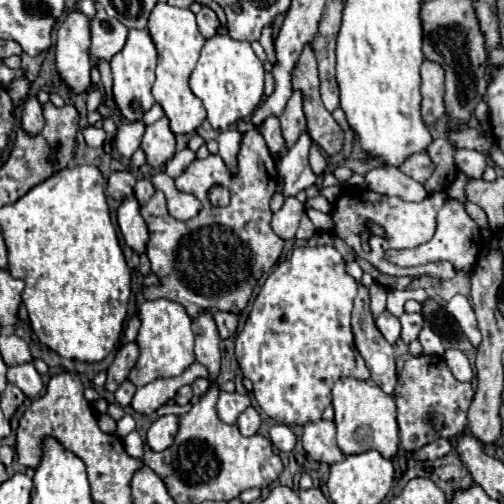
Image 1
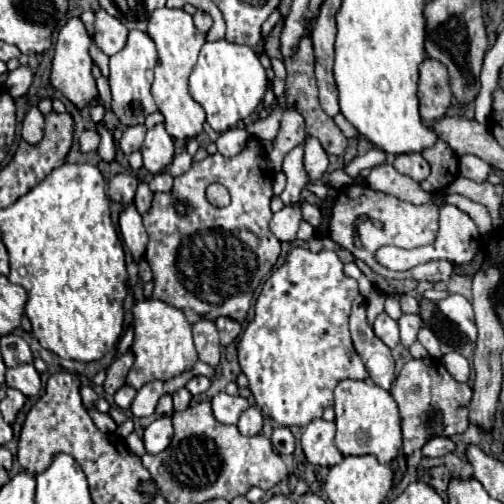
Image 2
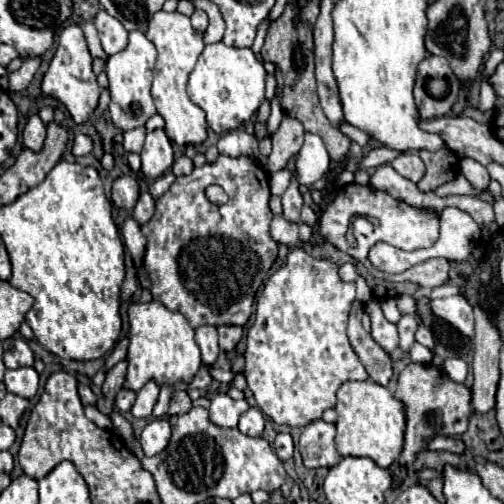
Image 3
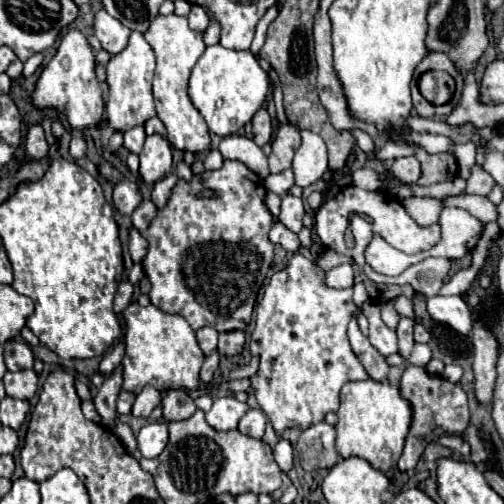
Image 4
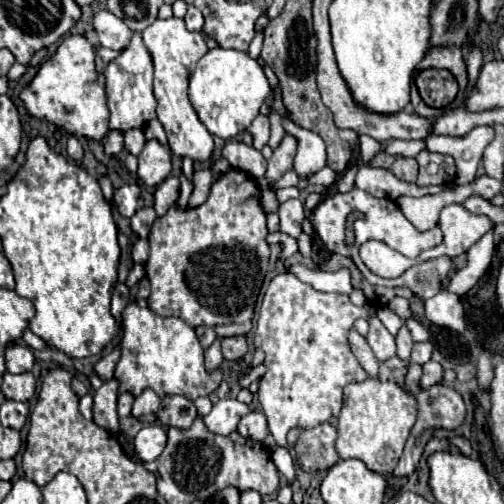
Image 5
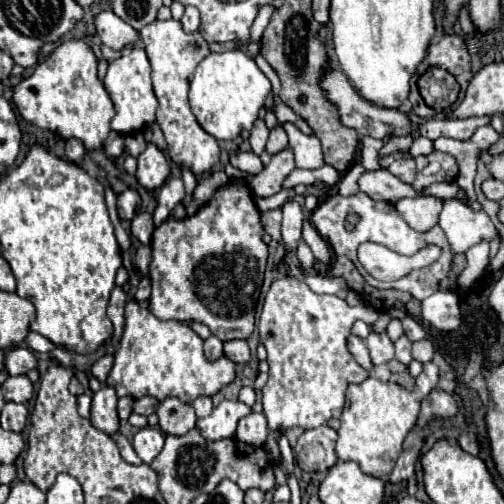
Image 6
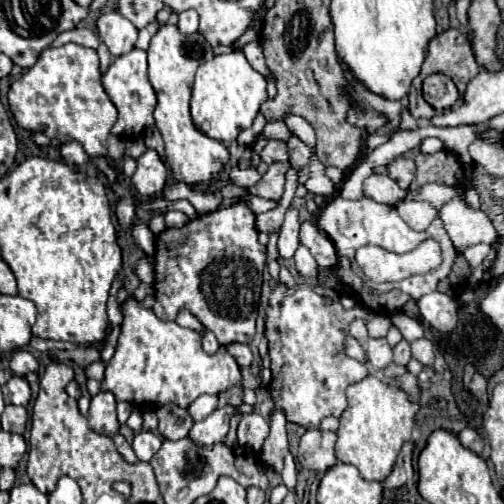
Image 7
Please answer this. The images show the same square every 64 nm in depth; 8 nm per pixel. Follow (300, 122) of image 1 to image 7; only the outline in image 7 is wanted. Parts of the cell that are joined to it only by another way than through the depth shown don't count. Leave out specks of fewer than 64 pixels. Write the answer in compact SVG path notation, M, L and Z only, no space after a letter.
M272 162L268 172L262 176L260 184L256 188L250 188L250 192L260 198L266 198L266 200L280 202L280 198L284 194L284 176L286 176L288 168L290 168L290 164Z

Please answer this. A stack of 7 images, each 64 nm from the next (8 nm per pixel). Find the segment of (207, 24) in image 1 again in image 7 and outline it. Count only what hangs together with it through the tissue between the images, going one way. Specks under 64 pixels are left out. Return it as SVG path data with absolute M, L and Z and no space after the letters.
M186 10L178 14L178 30L182 34L194 34L198 30L198 14L194 10Z

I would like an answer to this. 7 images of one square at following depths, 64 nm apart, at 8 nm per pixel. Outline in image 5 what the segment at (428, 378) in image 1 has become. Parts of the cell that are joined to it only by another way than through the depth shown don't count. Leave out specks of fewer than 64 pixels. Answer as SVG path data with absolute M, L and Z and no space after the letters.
M410 362L410 364L408 364L408 376L406 376L406 388L408 388L408 392L414 394L416 400L418 400L418 420L416 420L416 424L412 426L410 436L408 436L408 440L406 440L404 454L402 454L402 458L400 458L400 462L402 462L400 466L402 466L402 468L404 468L404 464L406 464L406 466L412 466L412 468L418 466L426 442L432 438L432 430L436 430L436 428L454 430L454 428L458 428L458 426L464 422L464 414L466 414L464 402L462 402L462 398L460 398L458 392L454 392L452 388L442 386L442 384L436 384L436 386L432 386L432 388L428 388L428 390L422 390L420 384L418 384L418 382L420 382L420 376L422 376L422 366Z

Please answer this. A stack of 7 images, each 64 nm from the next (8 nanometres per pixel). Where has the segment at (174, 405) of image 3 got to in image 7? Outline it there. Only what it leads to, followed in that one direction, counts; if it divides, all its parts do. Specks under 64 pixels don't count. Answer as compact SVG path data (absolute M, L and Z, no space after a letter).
M166 404L156 410L158 416L158 434L164 440L180 440L186 438L188 428L192 428L192 418L188 412L176 404Z

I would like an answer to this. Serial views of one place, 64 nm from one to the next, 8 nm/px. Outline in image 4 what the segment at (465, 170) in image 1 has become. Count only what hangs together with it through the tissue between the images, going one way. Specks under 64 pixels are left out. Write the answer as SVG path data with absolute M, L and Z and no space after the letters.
M482 166L472 168L472 176L466 182L466 188L462 194L480 194L480 196L488 196L490 190L496 186L496 180L482 170Z

